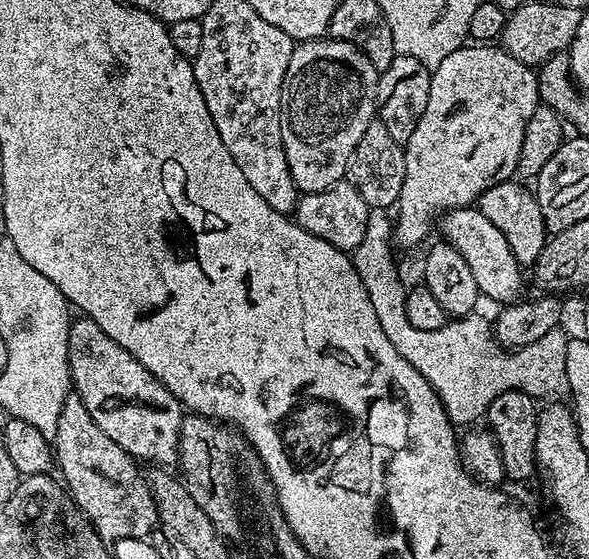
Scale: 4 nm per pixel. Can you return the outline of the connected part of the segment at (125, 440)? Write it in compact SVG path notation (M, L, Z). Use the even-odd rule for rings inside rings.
M129 395L125 397L125 401L99 401L99 407L93 407L93 403L88 403L87 413L91 413L91 421L95 421L95 425L99 425L99 429L103 429L103 433L107 433L107 437L111 437L111 441L115 441L115 445L119 445L127 454L132 455L134 460L146 459L147 462L153 463L149 465L156 465L161 469L172 468L178 462L177 450L182 419L171 419L171 407L161 407L147 401L141 401L139 407L131 407L131 395Z

